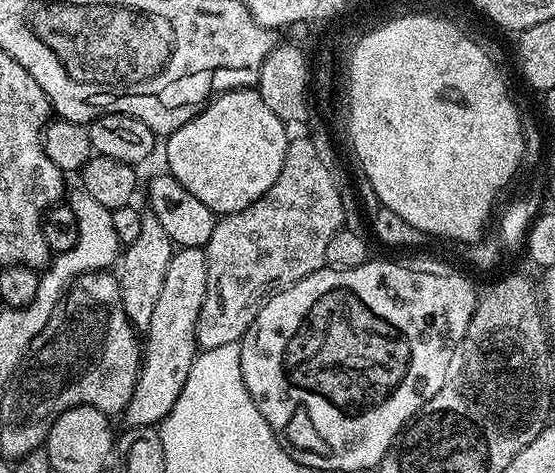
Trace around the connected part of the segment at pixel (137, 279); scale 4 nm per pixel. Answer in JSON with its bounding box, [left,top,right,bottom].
[118,212,173,331]

